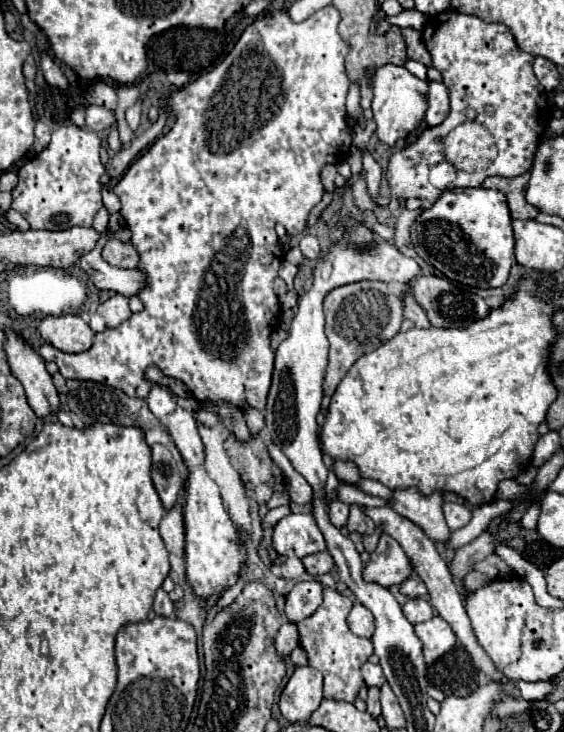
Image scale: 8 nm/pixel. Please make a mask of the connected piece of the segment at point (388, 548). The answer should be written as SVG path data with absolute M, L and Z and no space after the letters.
M382 534L376 550L370 554L370 562L364 568L364 578L390 588L406 580L410 574L414 574L414 568L402 546L394 538Z

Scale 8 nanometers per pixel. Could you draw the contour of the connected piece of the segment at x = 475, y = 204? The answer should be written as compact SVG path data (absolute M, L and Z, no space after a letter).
M454 188L444 190L436 204L424 210L412 224L412 244L422 260L440 270L446 278L474 288L498 288L508 280L514 264L514 232L506 196L488 188Z

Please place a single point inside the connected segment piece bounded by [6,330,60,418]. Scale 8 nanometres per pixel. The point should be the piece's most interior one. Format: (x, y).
(27, 366)

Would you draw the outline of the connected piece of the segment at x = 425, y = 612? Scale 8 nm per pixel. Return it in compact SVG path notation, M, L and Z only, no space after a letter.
M410 598L404 606L404 616L412 622L412 624L418 624L418 622L426 622L434 616L434 610L430 606L430 602L426 598Z

